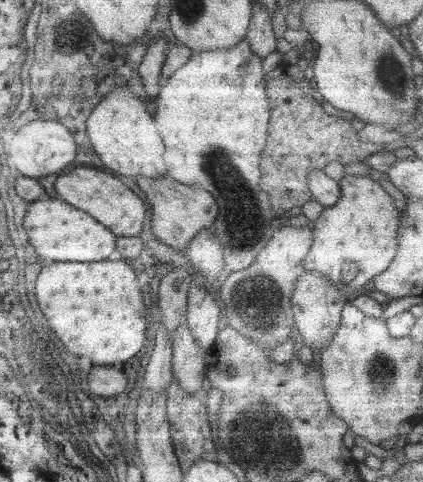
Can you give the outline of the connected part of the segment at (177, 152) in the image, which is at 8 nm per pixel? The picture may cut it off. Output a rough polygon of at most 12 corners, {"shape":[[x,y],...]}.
{"shape":[[245,38],[154,100],[166,175],[217,200],[231,266],[271,239],[270,115]]}

